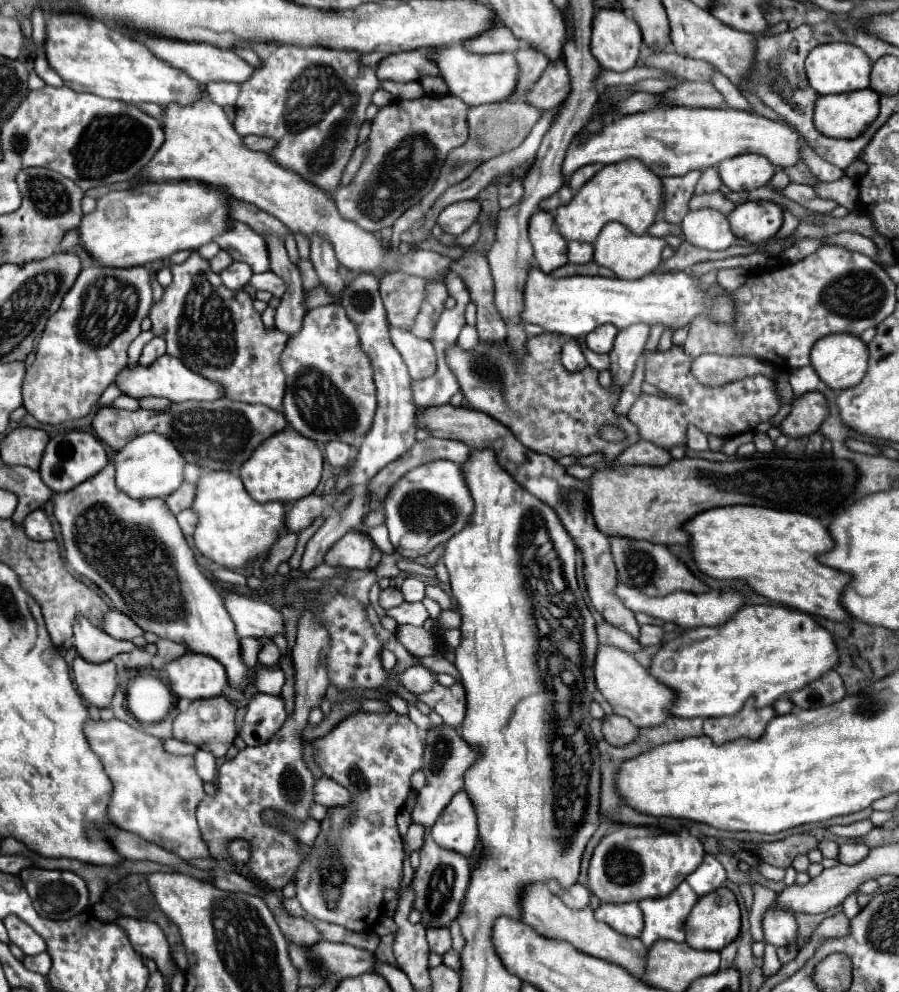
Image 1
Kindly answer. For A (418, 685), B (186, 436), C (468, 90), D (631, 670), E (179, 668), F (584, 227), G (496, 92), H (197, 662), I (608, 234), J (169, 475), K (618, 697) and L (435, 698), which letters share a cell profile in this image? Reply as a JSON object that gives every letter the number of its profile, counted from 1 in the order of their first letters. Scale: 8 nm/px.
{"A":1,"B":2,"C":3,"D":4,"E":5,"F":6,"G":3,"H":5,"I":7,"J":8,"K":4,"L":9}

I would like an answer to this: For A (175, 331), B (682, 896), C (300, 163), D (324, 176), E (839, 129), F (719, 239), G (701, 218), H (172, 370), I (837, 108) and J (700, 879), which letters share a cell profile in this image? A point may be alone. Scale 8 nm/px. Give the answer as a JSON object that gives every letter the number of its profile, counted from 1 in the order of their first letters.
{"A":1,"B":2,"C":3,"D":3,"E":4,"F":5,"G":5,"H":6,"I":4,"J":7}

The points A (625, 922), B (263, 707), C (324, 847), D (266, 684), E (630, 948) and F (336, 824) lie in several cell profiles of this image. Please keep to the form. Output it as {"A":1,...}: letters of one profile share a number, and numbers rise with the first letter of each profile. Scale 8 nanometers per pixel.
{"A":1,"B":2,"C":3,"D":4,"E":5,"F":3}

